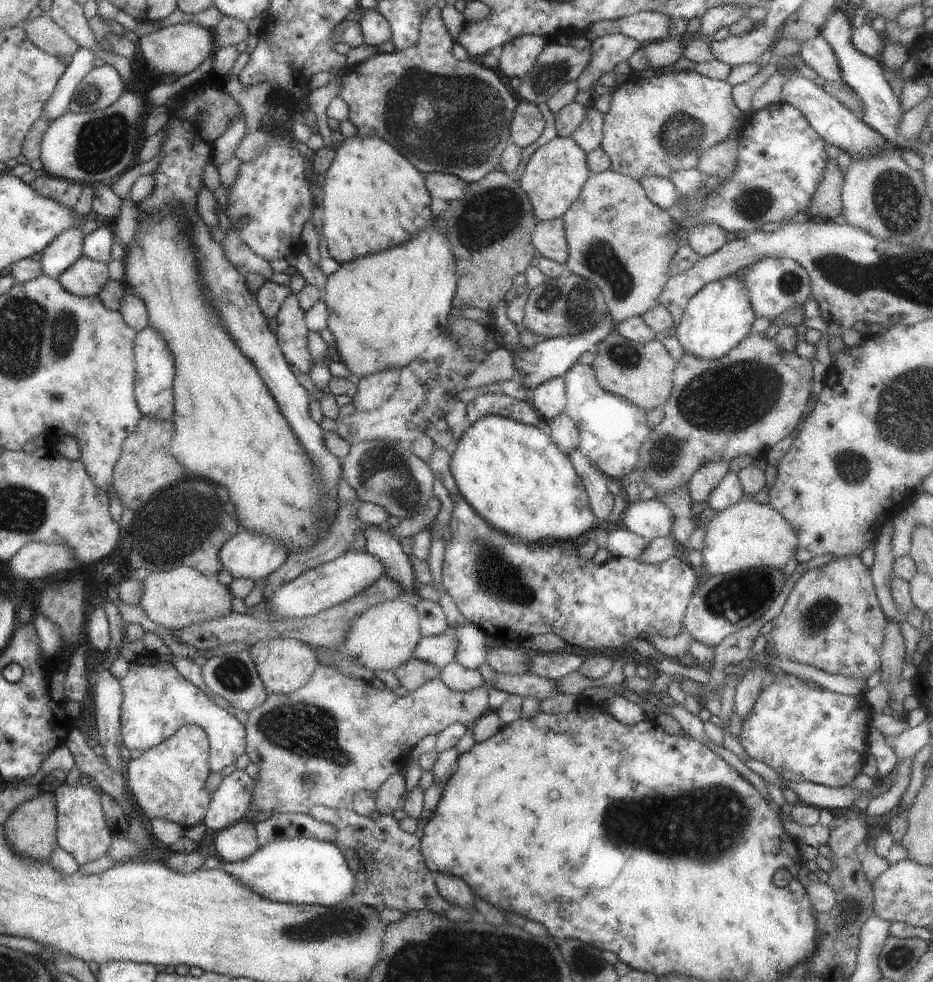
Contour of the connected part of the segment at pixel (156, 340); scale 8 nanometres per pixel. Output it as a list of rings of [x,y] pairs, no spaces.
[[[151,327],[142,328],[133,341],[134,354],[134,399],[142,415],[160,421],[171,420],[174,400],[172,397],[172,380],[174,379],[174,360],[162,336]]]

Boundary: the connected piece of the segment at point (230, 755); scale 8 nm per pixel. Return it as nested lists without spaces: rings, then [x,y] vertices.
[[[142,652],[128,663],[125,676],[118,680],[122,692],[122,701],[120,702],[120,739],[122,745],[127,750],[137,748],[137,750],[144,751],[166,739],[183,725],[197,725],[205,732],[208,740],[209,750],[207,751],[206,763],[209,772],[220,771],[224,766],[233,763],[244,752],[243,724],[231,716],[227,710],[223,710],[211,702],[201,689],[181,677],[171,662],[161,661],[157,658],[157,655],[152,652]]]

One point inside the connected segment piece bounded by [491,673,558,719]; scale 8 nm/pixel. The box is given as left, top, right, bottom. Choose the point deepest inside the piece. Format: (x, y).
(533, 689)

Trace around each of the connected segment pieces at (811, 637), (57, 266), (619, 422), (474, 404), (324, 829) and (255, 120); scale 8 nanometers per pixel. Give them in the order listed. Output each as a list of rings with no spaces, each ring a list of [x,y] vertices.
[[[845,555],[827,562],[823,566],[804,571],[793,584],[781,608],[773,618],[771,631],[765,635],[764,653],[778,660],[789,659],[799,664],[809,664],[817,670],[841,676],[859,677],[867,680],[880,668],[880,648],[884,639],[886,618],[880,609],[874,586],[870,579],[870,569],[863,566],[859,556]]]
[[[77,225],[59,233],[39,256],[40,271],[56,279],[70,264],[79,258],[84,236]]]
[[[573,363],[564,378],[566,403],[562,410],[579,429],[577,450],[607,477],[620,479],[638,462],[638,448],[649,428],[645,411],[623,397],[605,392],[594,377],[591,365]]]
[[[483,393],[466,404],[466,426],[485,415],[497,415],[526,425],[542,426],[541,416],[529,400],[522,401],[501,393]]]
[[[271,813],[261,821],[253,821],[258,846],[275,839],[292,839],[296,836],[315,837],[334,844],[334,828],[327,823],[313,820],[308,814]]]
[[[233,74],[220,81],[224,91],[241,107],[241,117],[245,123],[246,134],[260,128],[261,118],[269,113],[267,96],[272,88],[268,82],[243,86]]]

